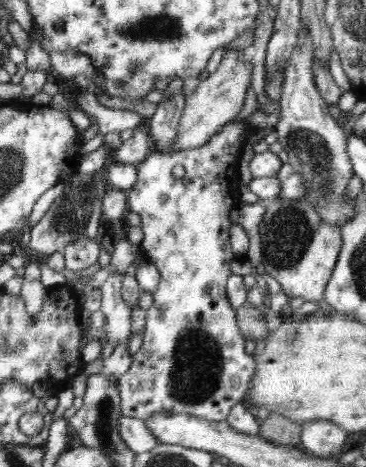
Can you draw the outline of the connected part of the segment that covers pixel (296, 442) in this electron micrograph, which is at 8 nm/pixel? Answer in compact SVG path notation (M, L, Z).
M270 413L269 418L262 422L258 434L264 439L290 447L300 447L303 426L278 414Z

